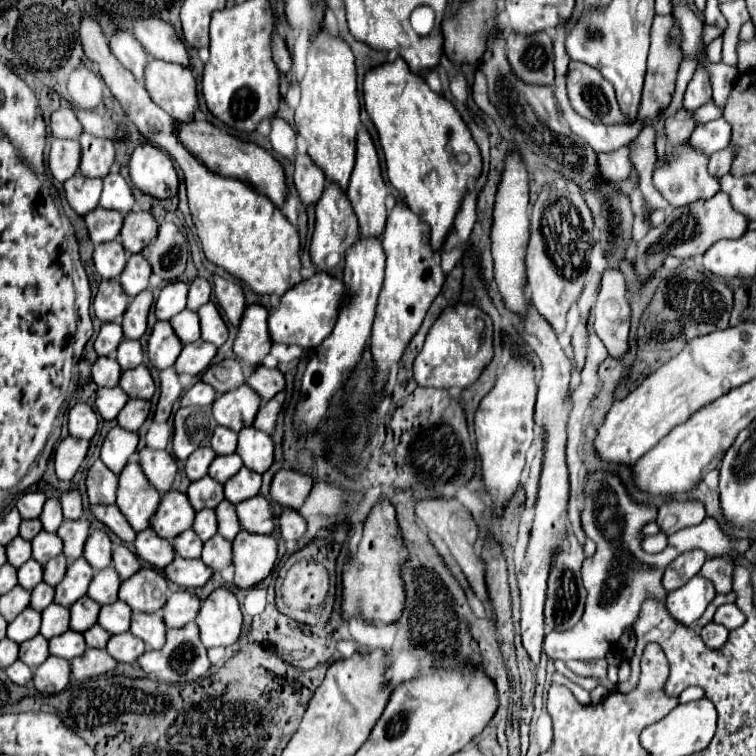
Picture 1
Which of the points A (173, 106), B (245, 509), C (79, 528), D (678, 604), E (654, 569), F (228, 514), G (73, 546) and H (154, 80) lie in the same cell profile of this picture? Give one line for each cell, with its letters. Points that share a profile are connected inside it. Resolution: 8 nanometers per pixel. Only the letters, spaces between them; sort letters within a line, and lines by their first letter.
A H
B
C G
D
E
F

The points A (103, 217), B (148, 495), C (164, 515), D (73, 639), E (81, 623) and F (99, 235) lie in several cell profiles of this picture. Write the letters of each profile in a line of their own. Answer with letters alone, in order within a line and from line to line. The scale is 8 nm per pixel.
A F
B
C
D
E

